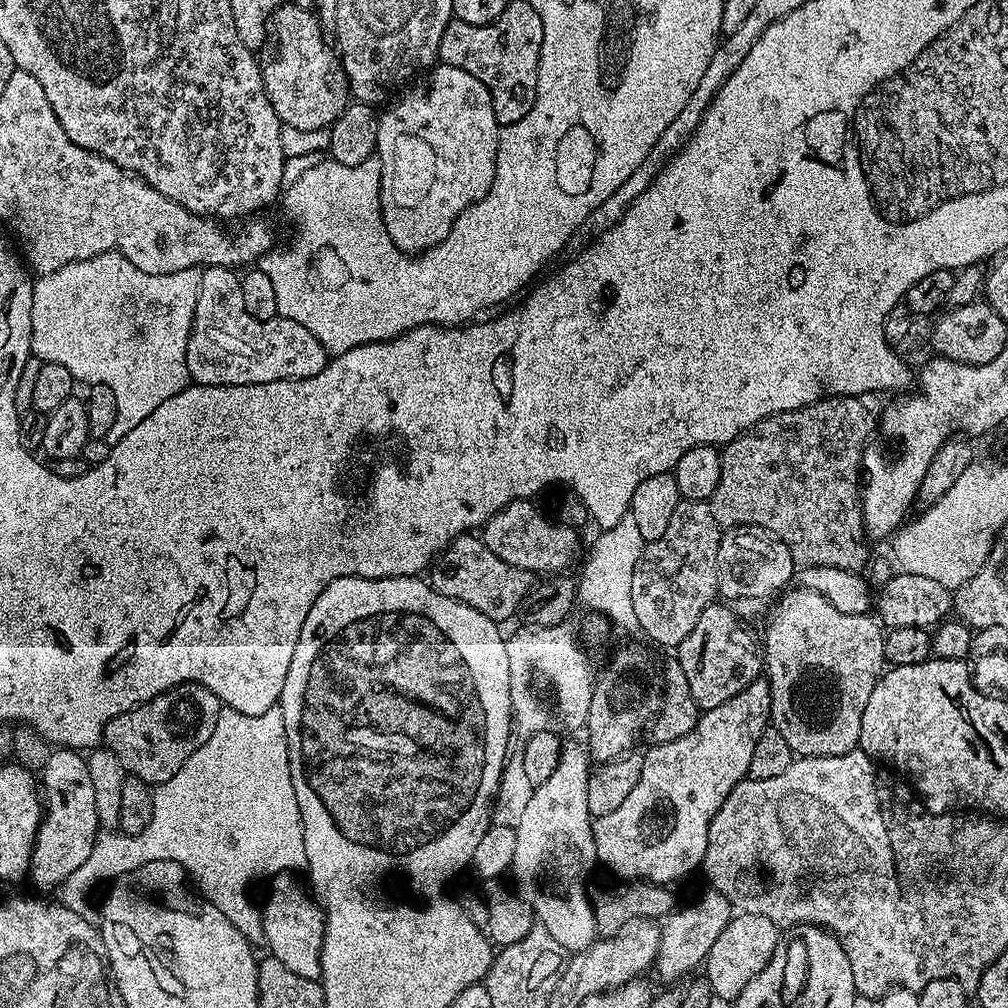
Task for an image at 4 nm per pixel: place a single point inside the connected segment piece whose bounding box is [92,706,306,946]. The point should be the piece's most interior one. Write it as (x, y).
(230, 815)

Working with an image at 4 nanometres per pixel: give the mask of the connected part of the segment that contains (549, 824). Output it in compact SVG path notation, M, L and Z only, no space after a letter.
M565 739L560 745L560 757L558 758L558 766L554 770L554 774L550 774L550 778L546 778L546 782L535 785L532 789L532 797L526 806L526 811L522 814L522 822L518 822L515 826L516 837L518 843L514 849L514 862L510 869L510 876L513 876L514 887L519 892L520 897L532 907L535 919L544 923L545 933L554 937L560 944L560 948L567 950L569 953L575 954L581 952L583 948L589 948L591 944L595 944L598 939L596 931L596 910L590 896L584 893L584 883L588 880L588 875L592 872L592 867L597 867L596 847L594 846L594 830L592 829L593 817L590 815L590 806L587 805L586 790L588 789L588 777L590 775L590 757L587 747L583 743L580 744L576 740Z

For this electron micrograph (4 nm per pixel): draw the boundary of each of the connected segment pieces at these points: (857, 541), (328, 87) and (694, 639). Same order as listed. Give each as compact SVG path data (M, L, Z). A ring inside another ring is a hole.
M825 396L823 400L802 406L798 410L775 412L772 416L759 420L752 428L747 428L739 436L735 436L729 444L723 445L720 452L722 474L718 478L718 486L714 489L714 494L707 501L721 529L751 526L753 529L763 530L775 539L782 541L790 550L792 559L796 561L797 565L803 567L840 567L842 570L859 573L870 559L870 551L868 552L867 546L864 545L864 540L866 541L864 516L860 512L860 489L862 487L860 457L864 454L864 445L870 439L868 408L863 404L864 402L859 396Z
M286 2L274 13L270 21L270 32L274 40L276 36L276 53L273 54L272 61L269 64L265 63L262 68L264 89L278 114L281 125L297 127L300 130L331 129L333 122L343 114L350 103L350 88L329 37L327 40L323 30L320 29L319 18L292 2Z
M724 602L712 603L702 611L698 617L697 625L690 631L686 640L678 647L678 659L682 666L682 674L686 674L686 682L690 686L690 694L694 694L694 702L701 710L714 706L722 706L730 698L734 698L746 686L750 686L762 676L762 644L748 628L740 625L740 620Z

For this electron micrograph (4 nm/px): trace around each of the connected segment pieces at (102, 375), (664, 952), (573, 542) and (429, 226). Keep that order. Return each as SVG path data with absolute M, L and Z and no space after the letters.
M107 252L106 254L98 254L89 260L70 262L66 266L62 266L62 270L43 273L32 286L33 353L43 363L66 366L66 370L70 370L73 381L85 380L85 385L88 386L105 384L110 386L110 390L114 390L116 417L114 418L114 426L110 426L106 437L109 445L117 444L122 438L126 438L126 434L130 434L130 430L134 430L134 426L138 426L138 422L142 422L142 418L154 414L154 410L158 410L158 406L162 406L162 402L166 402L166 398L174 398L174 394L178 394L190 384L188 367L186 366L186 346L188 343L184 340L184 332L168 332L168 280L152 280L152 277L154 274L146 274L142 270L138 270L138 266L134 266L134 262L130 262L119 252Z
M704 890L693 904L688 904L685 908L680 906L669 912L660 930L660 945L654 972L657 972L662 979L668 980L664 982L680 982L685 979L683 976L687 972L695 973L710 954L710 946L714 946L714 938L722 934L722 930L732 920L733 915L732 903L722 894L711 890Z
M531 499L511 500L501 512L494 513L482 525L484 544L490 546L490 550L494 550L494 554L498 554L498 558L502 558L502 562L510 562L510 566L518 566L533 574L539 574L539 572L560 574L568 570L580 552L580 535L581 533L577 529L567 528L553 522Z
M440 64L416 83L403 93L405 96L397 104L389 103L383 109L385 112L379 113L376 143L376 156L380 161L380 209L384 225L394 246L409 254L419 254L427 248L438 246L450 234L462 210L478 202L490 190L494 182L502 127L496 121L486 86L482 86L474 74L449 64Z

